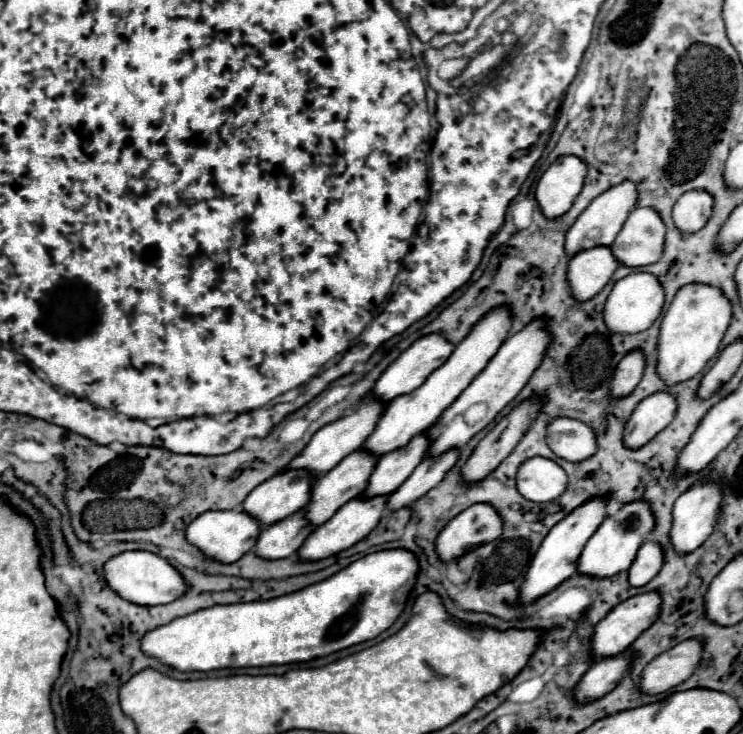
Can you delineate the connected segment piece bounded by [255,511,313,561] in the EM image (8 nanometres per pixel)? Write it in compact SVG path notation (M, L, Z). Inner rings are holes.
M297 511L293 517L277 521L277 525L269 525L269 529L261 529L255 545L255 555L267 561L287 559L297 553L311 531L313 529L301 521L301 511Z

